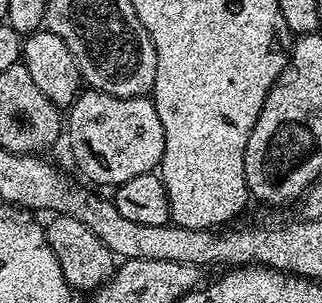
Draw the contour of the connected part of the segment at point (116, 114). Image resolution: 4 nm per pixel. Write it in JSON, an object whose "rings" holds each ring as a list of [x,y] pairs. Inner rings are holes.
{"rings":[[[86,87],[78,92],[76,100],[67,108],[67,136],[69,132],[69,148],[73,151],[73,160],[80,175],[86,181],[97,184],[116,186],[123,182],[131,182],[131,178],[139,178],[139,174],[154,171],[160,165],[165,149],[163,122],[159,122],[159,110],[155,110],[149,96],[132,96],[119,98],[115,94],[100,92],[97,88]]]}

